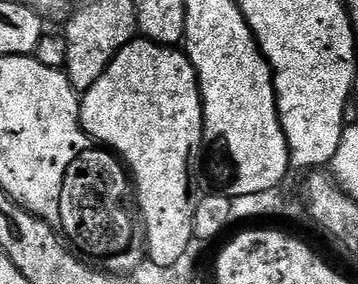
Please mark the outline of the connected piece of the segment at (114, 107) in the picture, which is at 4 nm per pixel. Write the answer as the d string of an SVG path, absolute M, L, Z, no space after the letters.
M133 38L116 50L104 72L83 89L78 100L78 119L80 127L93 141L101 140L128 163L132 180L136 183L135 202L142 224L144 220L142 240L144 236L149 258L156 264L175 265L190 239L188 159L192 156L192 143L196 136L198 140L198 129L202 124L200 90L196 86L196 71L192 69L192 63L179 47Z

